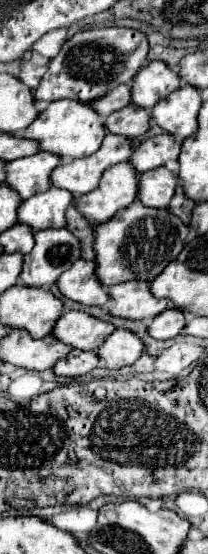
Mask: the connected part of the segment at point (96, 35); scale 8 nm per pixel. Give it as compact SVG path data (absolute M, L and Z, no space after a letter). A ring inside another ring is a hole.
M90 28L68 38L60 54L50 62L40 86L34 92L36 100L54 102L60 98L94 102L106 96L120 84L130 84L148 56L148 36L140 28Z

